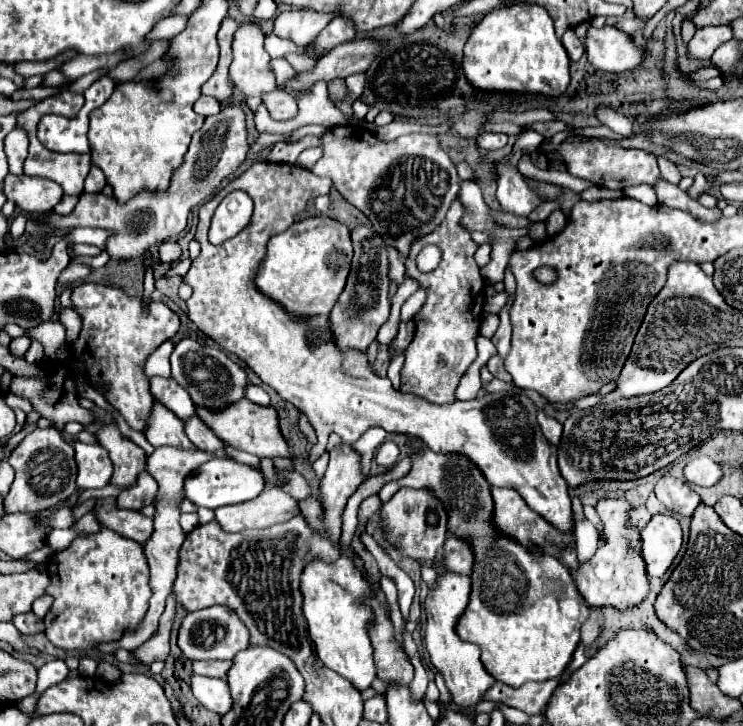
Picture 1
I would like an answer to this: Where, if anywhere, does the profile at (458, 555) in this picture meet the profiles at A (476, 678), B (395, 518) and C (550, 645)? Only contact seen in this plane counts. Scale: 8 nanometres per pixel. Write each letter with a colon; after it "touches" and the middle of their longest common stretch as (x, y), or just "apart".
A: touches (454, 573)
B: touches (443, 543)
C: touches (471, 549)

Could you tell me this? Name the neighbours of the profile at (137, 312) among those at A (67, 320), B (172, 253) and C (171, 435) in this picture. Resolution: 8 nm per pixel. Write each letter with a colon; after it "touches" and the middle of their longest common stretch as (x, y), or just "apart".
A: touches (80, 319)
B: apart
C: touches (147, 417)

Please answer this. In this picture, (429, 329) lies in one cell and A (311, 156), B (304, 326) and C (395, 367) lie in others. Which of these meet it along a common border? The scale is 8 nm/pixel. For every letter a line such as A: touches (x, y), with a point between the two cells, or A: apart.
A: apart
B: touches (425, 397)
C: touches (401, 369)

